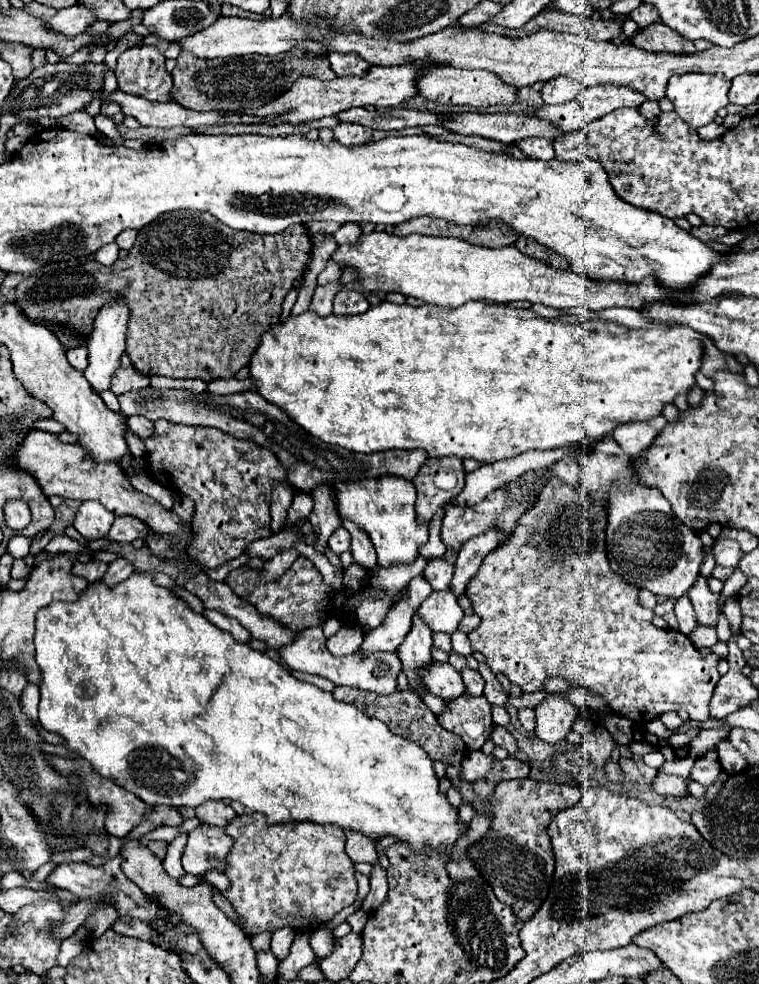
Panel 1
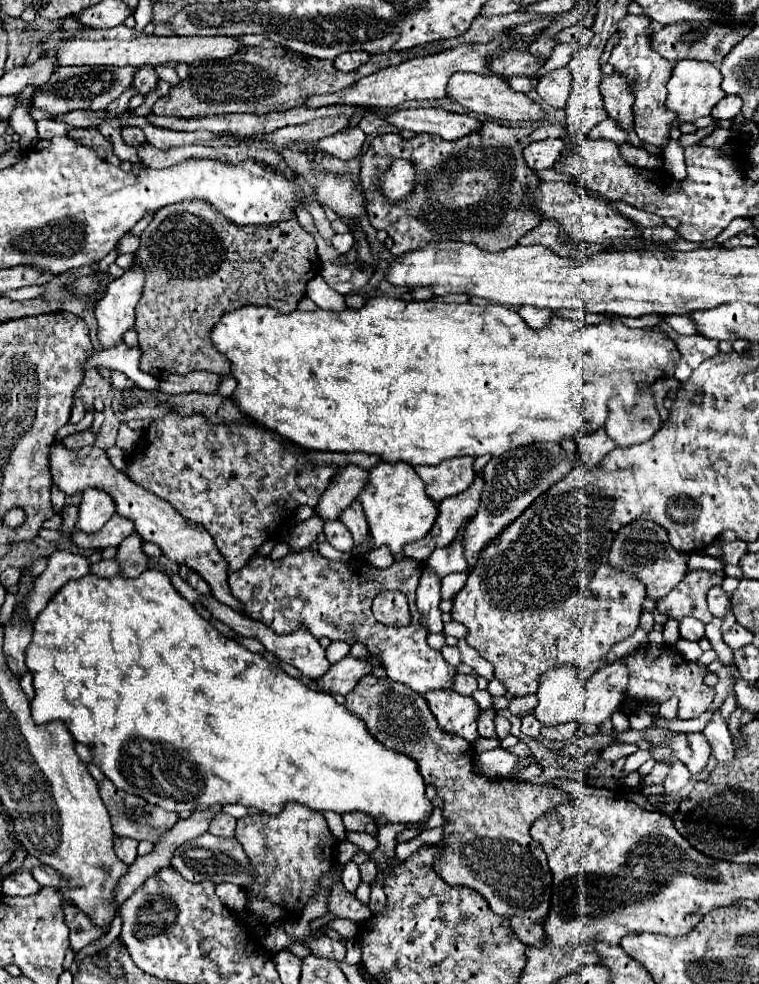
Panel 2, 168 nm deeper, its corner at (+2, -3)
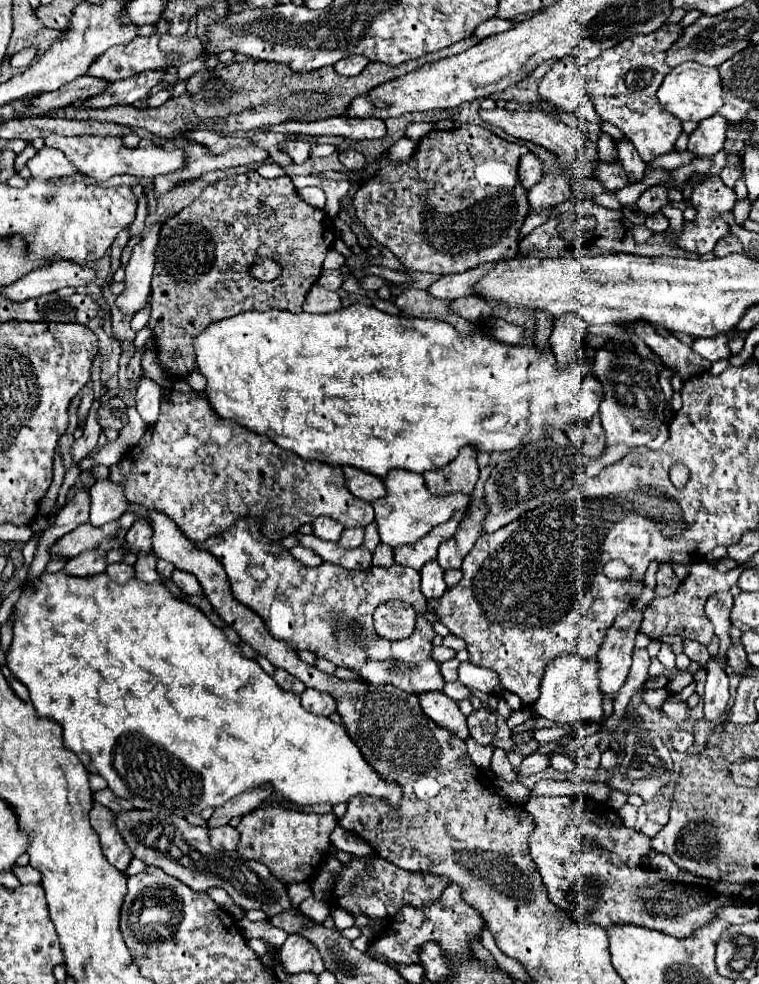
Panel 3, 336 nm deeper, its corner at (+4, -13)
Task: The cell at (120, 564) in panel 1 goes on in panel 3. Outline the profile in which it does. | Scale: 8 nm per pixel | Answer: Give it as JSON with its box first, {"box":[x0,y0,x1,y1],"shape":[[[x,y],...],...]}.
{"box":[127,519,151,551],"shape":[[[137,519],[127,531],[127,543],[135,551],[151,551],[151,523],[147,519]]]}

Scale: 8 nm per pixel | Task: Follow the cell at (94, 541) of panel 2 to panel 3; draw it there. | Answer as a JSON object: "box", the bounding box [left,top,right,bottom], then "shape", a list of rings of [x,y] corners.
{"box":[49,511,137,559],"shape":[[[127,511],[123,517],[119,517],[117,521],[111,521],[103,527],[93,527],[87,521],[83,525],[79,525],[79,529],[73,529],[71,533],[67,533],[59,541],[55,541],[55,545],[51,545],[49,551],[51,551],[51,555],[73,559],[75,555],[79,555],[87,549],[103,549],[103,551],[121,549],[121,545],[125,541],[125,533],[135,523],[135,519],[137,517]]]}

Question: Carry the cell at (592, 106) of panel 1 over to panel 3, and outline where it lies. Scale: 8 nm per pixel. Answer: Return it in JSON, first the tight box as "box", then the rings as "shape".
{"box":[355,125,529,275],"shape":[[[461,125],[457,129],[451,131],[439,131],[433,129],[431,133],[427,133],[427,137],[423,137],[417,147],[413,157],[409,157],[403,163],[393,163],[387,159],[387,153],[381,155],[381,169],[365,183],[361,183],[361,187],[355,193],[355,209],[357,209],[357,217],[359,221],[365,225],[365,229],[381,243],[385,245],[407,269],[413,271],[429,271],[429,273],[439,273],[439,275],[449,275],[449,273],[465,273],[467,269],[473,269],[481,263],[487,261],[499,261],[499,259],[509,259],[517,255],[517,243],[519,243],[519,227],[523,225],[525,217],[529,215],[529,201],[527,201],[527,191],[521,187],[519,175],[517,175],[517,165],[519,165],[519,157],[523,153],[527,153],[529,149],[521,143],[511,143],[505,141],[501,137],[497,137],[495,133],[491,133],[485,127],[477,127],[477,125]]]}

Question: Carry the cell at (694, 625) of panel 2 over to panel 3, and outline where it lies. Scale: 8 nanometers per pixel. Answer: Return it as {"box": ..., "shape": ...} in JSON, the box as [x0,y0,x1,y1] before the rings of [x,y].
{"box":[685,641,711,669],"shape":[[[685,641],[685,655],[687,655],[691,661],[699,663],[701,669],[707,669],[707,663],[709,663],[709,659],[711,659],[707,647],[701,645],[701,643],[697,643],[697,641]]]}

